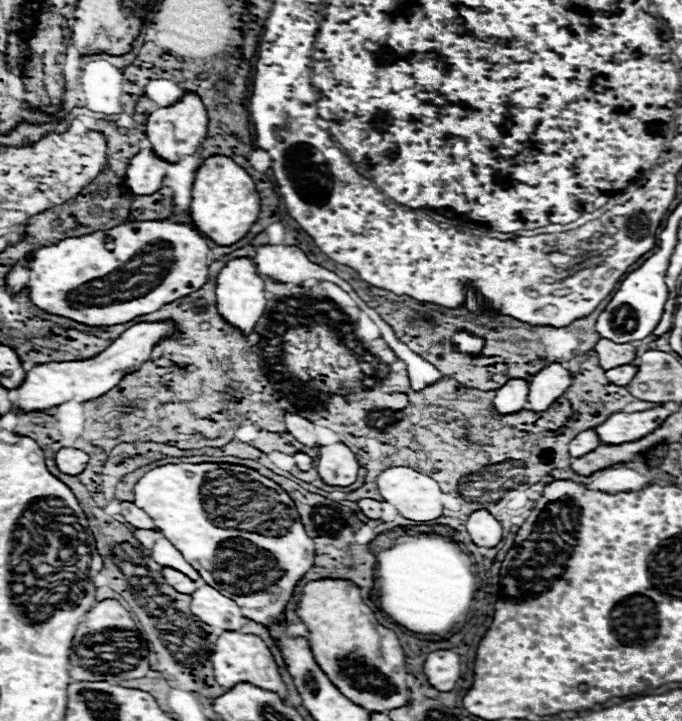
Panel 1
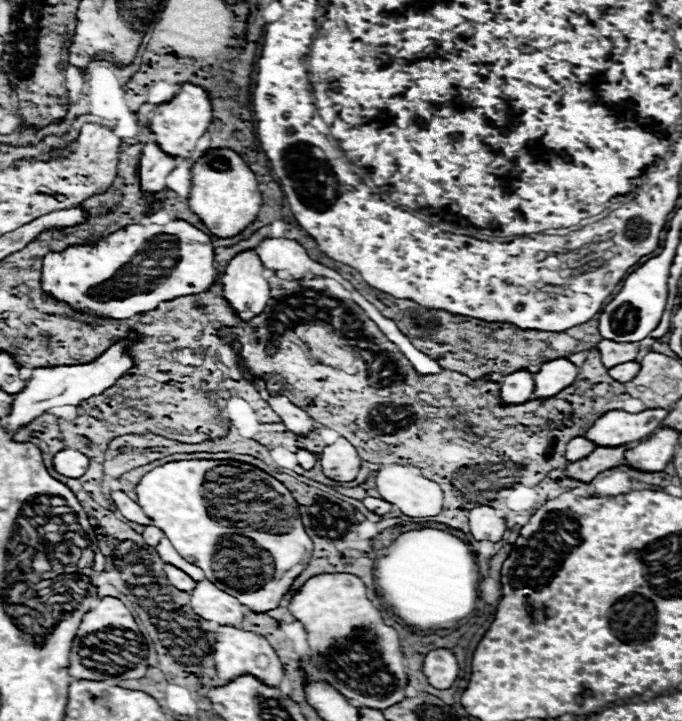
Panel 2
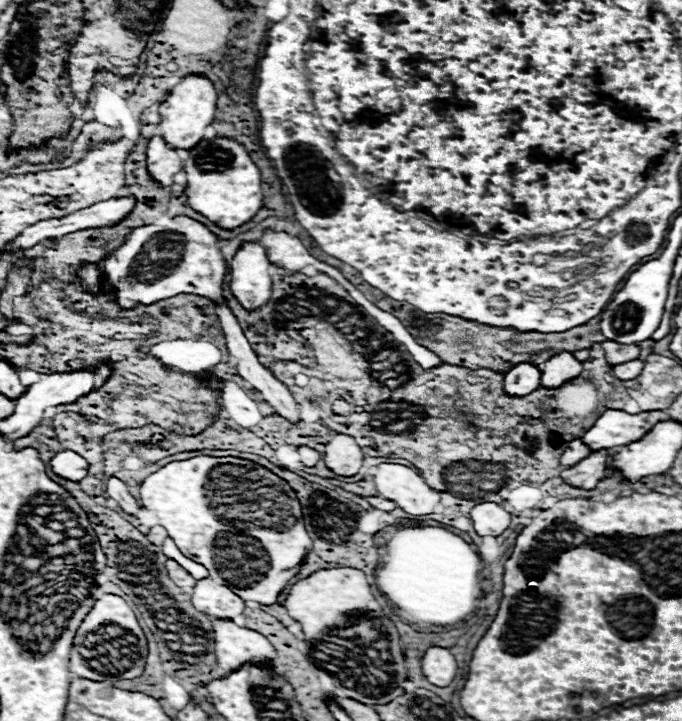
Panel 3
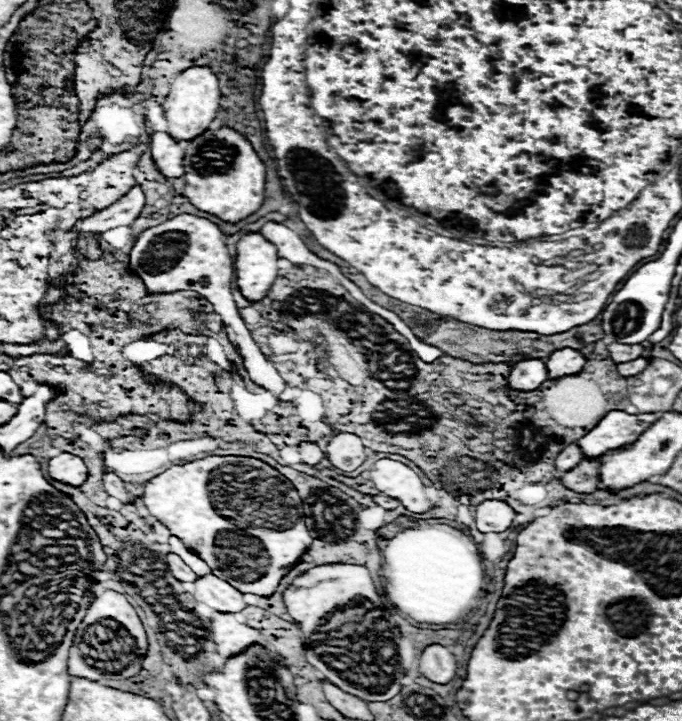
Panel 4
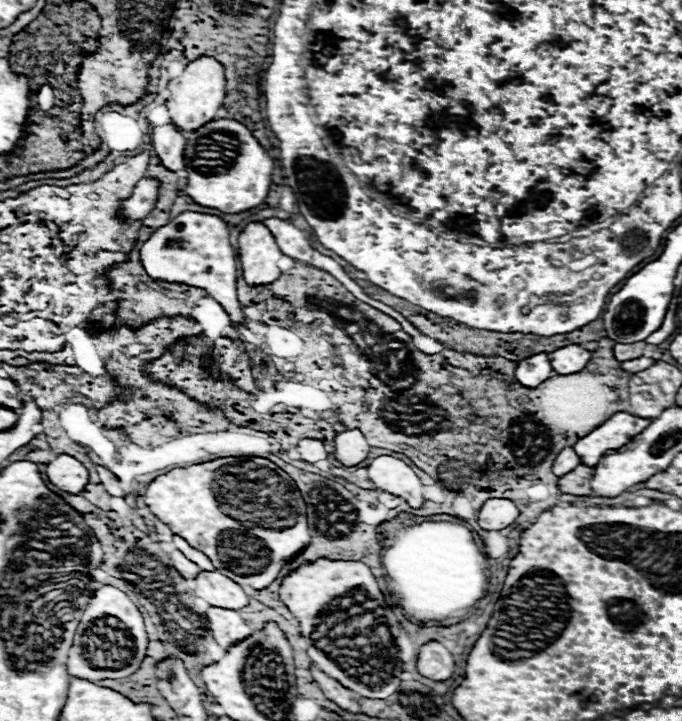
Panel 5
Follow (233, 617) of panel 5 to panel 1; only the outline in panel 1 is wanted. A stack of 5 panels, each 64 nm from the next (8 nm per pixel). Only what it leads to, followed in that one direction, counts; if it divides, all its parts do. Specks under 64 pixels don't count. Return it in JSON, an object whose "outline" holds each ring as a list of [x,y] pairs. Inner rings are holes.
{"outline":[[[228,630],[222,632],[212,652],[212,664],[214,664],[214,678],[224,690],[236,686],[236,682],[252,682],[254,686],[260,686],[262,690],[272,690],[280,694],[280,698],[284,698],[286,702],[286,686],[280,678],[274,656],[270,654],[268,646],[258,636],[242,634],[242,632],[228,632]]]}

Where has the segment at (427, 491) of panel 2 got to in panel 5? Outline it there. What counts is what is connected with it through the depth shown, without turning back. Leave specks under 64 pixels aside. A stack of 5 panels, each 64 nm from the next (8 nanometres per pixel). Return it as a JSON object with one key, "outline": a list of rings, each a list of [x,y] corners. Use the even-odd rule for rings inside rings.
{"outline":[[[380,456],[374,458],[368,466],[368,476],[376,484],[378,490],[394,494],[398,498],[404,498],[408,506],[422,508],[424,494],[422,494],[422,482],[412,472],[408,464],[404,464],[398,458],[392,456]]]}

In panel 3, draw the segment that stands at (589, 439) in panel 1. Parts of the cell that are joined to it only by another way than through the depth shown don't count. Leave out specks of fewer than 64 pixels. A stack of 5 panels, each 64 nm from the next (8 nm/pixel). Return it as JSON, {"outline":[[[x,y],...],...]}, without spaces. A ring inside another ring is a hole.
{"outline":[[[576,438],[576,440],[572,440],[572,442],[566,446],[560,462],[562,462],[564,466],[572,466],[574,462],[584,460],[588,454],[592,454],[592,450],[588,450],[588,446],[586,446],[580,438]]]}

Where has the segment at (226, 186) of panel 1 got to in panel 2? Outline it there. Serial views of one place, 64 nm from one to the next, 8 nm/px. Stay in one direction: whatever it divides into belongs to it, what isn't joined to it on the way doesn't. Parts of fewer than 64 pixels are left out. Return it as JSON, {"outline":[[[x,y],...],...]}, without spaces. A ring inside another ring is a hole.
{"outline":[[[210,150],[192,168],[188,206],[204,222],[210,234],[218,238],[234,238],[256,220],[262,206],[262,194],[258,190],[258,180],[254,172],[236,152]]]}

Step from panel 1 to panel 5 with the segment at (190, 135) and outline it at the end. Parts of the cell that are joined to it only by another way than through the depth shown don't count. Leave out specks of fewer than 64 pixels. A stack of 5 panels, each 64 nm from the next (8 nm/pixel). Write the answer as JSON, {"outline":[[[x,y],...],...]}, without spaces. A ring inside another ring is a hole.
{"outline":[[[198,58],[186,66],[182,76],[170,80],[170,98],[166,100],[172,124],[182,132],[192,132],[204,126],[204,122],[212,122],[222,100],[226,96],[226,78],[224,68],[214,58]]]}

